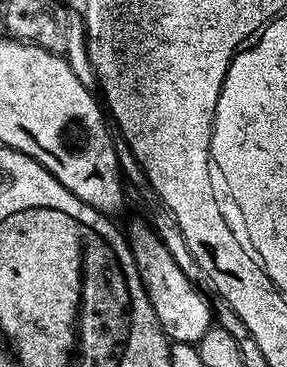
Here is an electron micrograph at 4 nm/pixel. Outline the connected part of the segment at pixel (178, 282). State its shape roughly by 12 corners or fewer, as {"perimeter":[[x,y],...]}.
{"perimeter":[[150,223],[129,231],[168,341],[198,345],[213,310]]}

